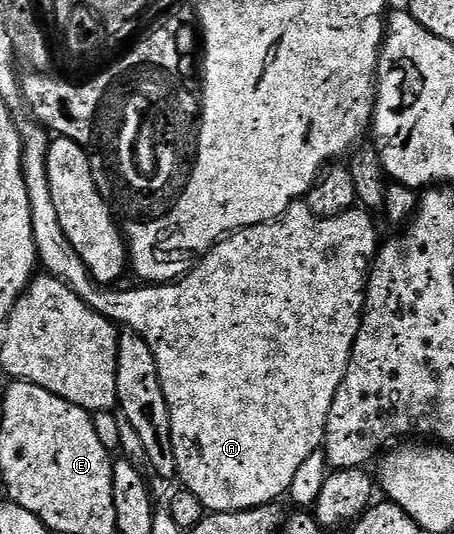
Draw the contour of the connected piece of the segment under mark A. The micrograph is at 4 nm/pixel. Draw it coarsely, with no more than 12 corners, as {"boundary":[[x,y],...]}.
{"boundary":[[18,123],[40,267],[155,354],[202,509],[325,443],[379,247],[308,203],[106,286]]}

